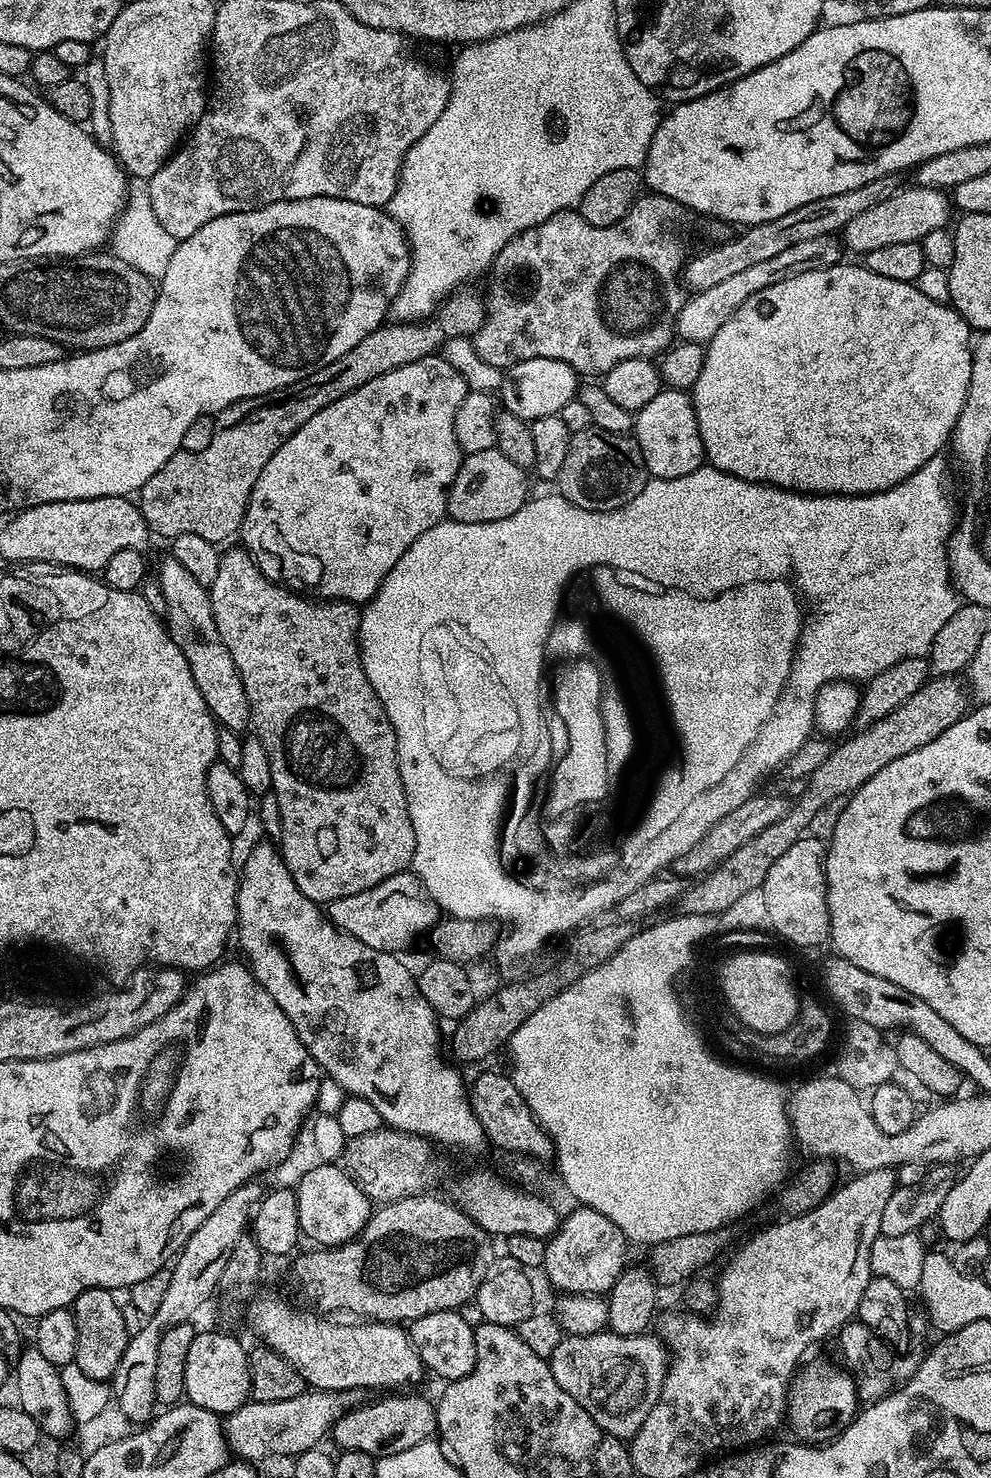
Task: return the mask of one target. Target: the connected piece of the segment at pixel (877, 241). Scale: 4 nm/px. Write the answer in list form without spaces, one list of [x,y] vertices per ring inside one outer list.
[[[901,187],[886,202],[878,202],[878,206],[870,206],[866,214],[858,214],[845,226],[842,233],[842,244],[845,249],[859,254],[867,254],[870,250],[879,250],[882,246],[894,246],[897,242],[920,242],[923,236],[936,232],[948,220],[950,196],[939,188]]]

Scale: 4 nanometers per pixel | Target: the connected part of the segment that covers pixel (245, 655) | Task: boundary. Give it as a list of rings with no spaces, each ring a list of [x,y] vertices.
[[[243,546],[232,548],[221,555],[218,574],[208,588],[208,597],[214,610],[214,626],[218,626],[218,634],[222,634],[222,642],[226,642],[230,658],[234,658],[234,666],[238,666],[238,674],[242,674],[246,698],[250,698],[251,731],[260,739],[262,746],[266,746],[266,754],[270,758],[271,792],[278,798],[278,810],[282,810],[282,834],[278,837],[278,847],[298,890],[302,890],[306,898],[327,906],[338,898],[362,894],[362,890],[370,890],[386,878],[405,871],[414,858],[416,845],[414,826],[410,822],[410,810],[406,806],[406,790],[402,786],[402,774],[398,768],[396,731],[378,694],[374,694],[374,686],[370,686],[370,678],[366,678],[366,670],[362,668],[360,661],[358,637],[361,609],[355,604],[346,603],[345,600],[316,602],[320,604],[311,604],[310,601],[303,600],[296,590],[262,575],[260,565]]]

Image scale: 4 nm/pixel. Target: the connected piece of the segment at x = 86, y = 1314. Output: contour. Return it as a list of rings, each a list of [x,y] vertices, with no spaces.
[[[91,1288],[70,1305],[74,1322],[78,1322],[78,1350],[74,1363],[88,1378],[101,1382],[111,1381],[122,1354],[126,1354],[130,1324],[124,1320],[125,1309],[116,1301],[117,1293],[106,1288]]]

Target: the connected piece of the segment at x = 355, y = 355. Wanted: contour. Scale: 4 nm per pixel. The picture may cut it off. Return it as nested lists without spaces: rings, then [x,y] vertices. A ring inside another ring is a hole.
[[[461,286],[451,293],[441,303],[440,307],[432,313],[430,318],[425,318],[419,322],[385,322],[380,327],[375,328],[354,350],[346,350],[342,358],[330,362],[330,366],[319,368],[314,374],[302,378],[285,388],[274,390],[265,396],[255,396],[234,402],[226,406],[226,410],[217,412],[214,419],[216,429],[214,439],[206,450],[197,452],[178,451],[150,478],[150,482],[142,485],[138,493],[138,507],[140,513],[144,515],[149,529],[160,536],[175,538],[182,534],[198,534],[198,538],[206,538],[213,542],[228,540],[235,537],[240,531],[244,515],[250,502],[250,494],[254,490],[254,482],[258,482],[258,474],[266,470],[266,462],[274,458],[278,446],[302,426],[302,422],[310,422],[318,410],[330,406],[330,402],[338,402],[346,394],[350,394],[358,386],[370,382],[370,378],[378,378],[378,374],[390,374],[390,370],[398,370],[398,366],[406,366],[410,362],[418,362],[422,358],[439,353],[443,349],[447,340],[453,340],[459,336],[471,337],[480,323],[484,320],[486,311],[482,303],[482,296],[469,286]]]

